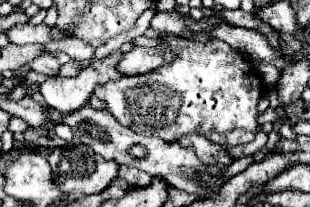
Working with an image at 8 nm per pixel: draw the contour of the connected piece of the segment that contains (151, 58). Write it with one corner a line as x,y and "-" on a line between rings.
136,46
122,56
122,60
118,62
118,72
122,76
138,76
138,74
144,74
144,72
160,66
162,60
164,60
162,48

